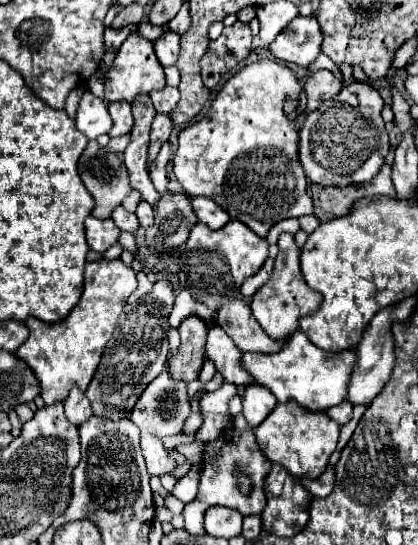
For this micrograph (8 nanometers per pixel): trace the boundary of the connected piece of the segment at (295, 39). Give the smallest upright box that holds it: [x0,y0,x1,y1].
[269,17,323,65]

